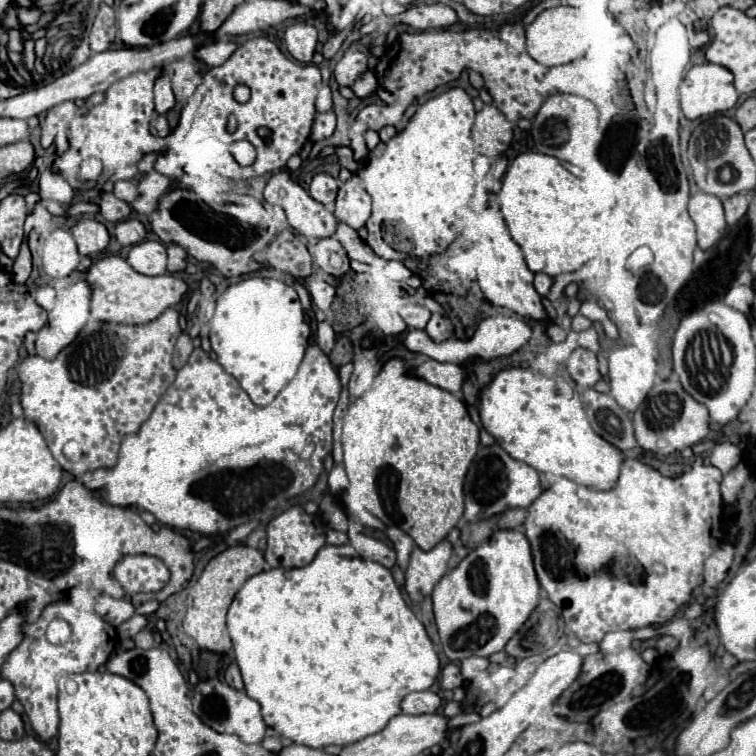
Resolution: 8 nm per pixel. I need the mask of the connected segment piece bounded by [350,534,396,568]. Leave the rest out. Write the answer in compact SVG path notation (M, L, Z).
M354 534L350 538L350 544L366 560L374 560L374 562L382 564L384 568L394 568L396 566L396 552L380 540L374 540L374 538L364 536L364 534Z

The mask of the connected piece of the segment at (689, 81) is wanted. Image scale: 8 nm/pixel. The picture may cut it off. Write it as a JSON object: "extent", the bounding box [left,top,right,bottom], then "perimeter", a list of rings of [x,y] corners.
{"extent":[680,64,738,118],"perimeter":[[[720,64],[692,66],[680,84],[680,108],[686,118],[726,112],[738,102],[734,76]]]}

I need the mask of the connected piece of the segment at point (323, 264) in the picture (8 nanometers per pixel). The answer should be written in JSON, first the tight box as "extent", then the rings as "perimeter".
{"extent":[314,238,350,276],"perimeter":[[[322,238],[314,246],[314,260],[316,266],[332,276],[344,276],[350,270],[350,260],[346,250],[336,238]]]}

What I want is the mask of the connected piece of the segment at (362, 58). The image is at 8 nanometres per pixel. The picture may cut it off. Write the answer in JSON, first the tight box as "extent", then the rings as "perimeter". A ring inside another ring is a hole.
{"extent":[334,50,368,86],"perimeter":[[[348,50],[334,66],[334,80],[340,86],[352,86],[354,80],[368,70],[368,58],[362,52]]]}

